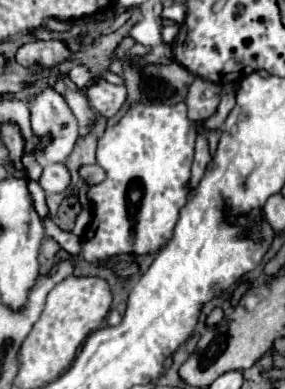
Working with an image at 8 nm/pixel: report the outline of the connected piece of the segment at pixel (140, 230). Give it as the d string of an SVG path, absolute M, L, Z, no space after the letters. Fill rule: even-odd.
M134 102L122 114L122 118L104 130L98 138L96 162L106 170L106 180L90 186L88 198L92 202L92 222L82 234L82 256L86 262L96 262L104 266L116 256L134 254L146 256L160 252L174 230L178 212L188 200L186 182L190 178L190 164L194 156L194 140L198 136L198 126L188 120L186 104L166 106L166 104L142 104Z

